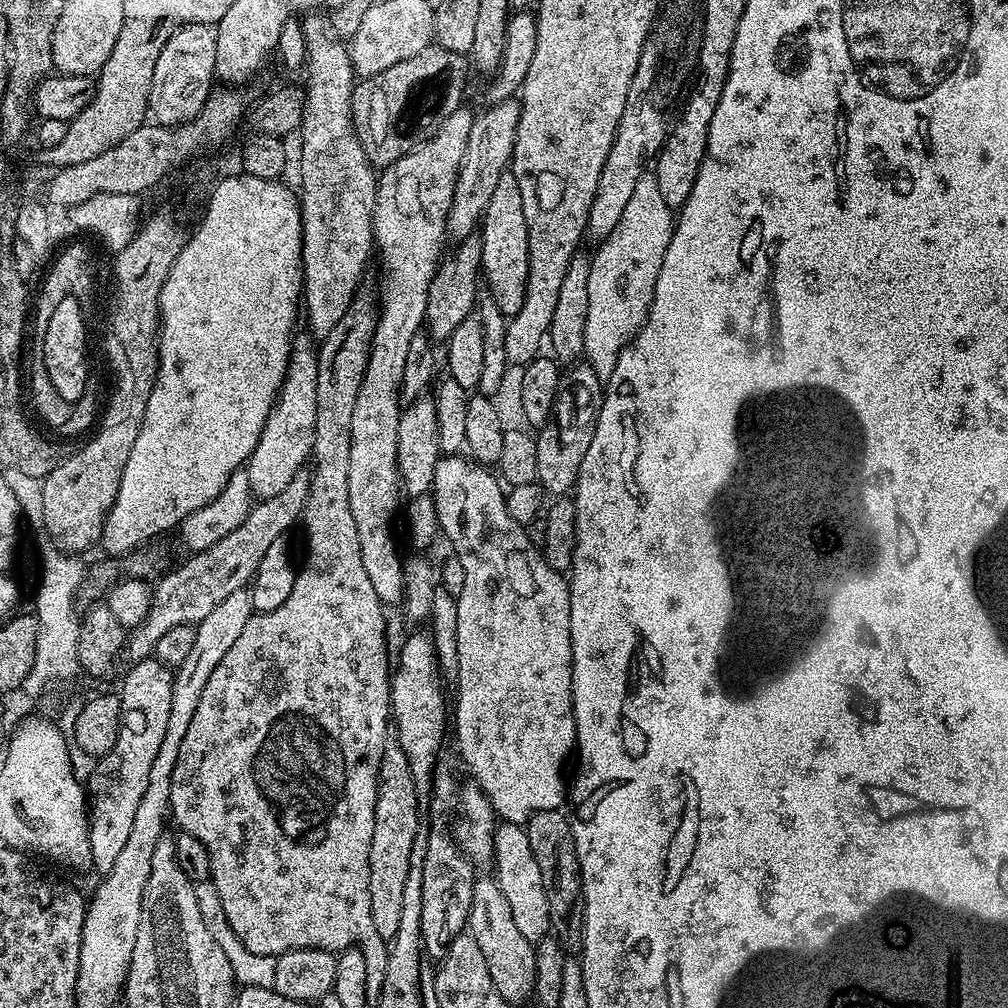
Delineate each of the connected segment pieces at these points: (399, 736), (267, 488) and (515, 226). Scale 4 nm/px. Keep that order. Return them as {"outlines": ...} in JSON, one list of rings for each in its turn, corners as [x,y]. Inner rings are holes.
{"outlines":[[[[427,631],[416,632],[404,640],[400,648],[400,665],[391,673],[392,706],[395,743],[404,751],[410,766],[417,805],[429,803],[432,794],[432,776],[436,772],[440,747],[444,744],[444,731],[450,728],[450,704],[444,701],[440,689],[442,673],[436,662],[436,647]]],[[[295,341],[290,352],[288,372],[276,394],[272,413],[266,418],[262,434],[248,458],[246,471],[250,490],[257,501],[274,498],[309,463],[314,442],[314,418],[318,410],[318,370],[316,369],[316,352],[306,341]]],[[[505,170],[494,185],[494,194],[490,194],[478,235],[482,242],[480,266],[483,283],[488,283],[487,295],[492,296],[498,310],[510,318],[518,314],[518,310],[522,310],[522,302],[526,302],[526,282],[530,270],[530,242],[526,234],[526,213],[522,211],[522,190],[518,190],[518,178],[514,178],[511,170]]]]}

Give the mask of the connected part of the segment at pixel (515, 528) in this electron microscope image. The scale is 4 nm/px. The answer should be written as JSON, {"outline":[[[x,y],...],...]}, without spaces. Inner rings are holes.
{"outline":[[[444,454],[434,470],[430,495],[438,510],[438,522],[443,539],[452,543],[451,550],[461,562],[465,571],[462,592],[456,597],[458,606],[458,666],[454,683],[456,683],[456,704],[454,700],[454,732],[456,728],[456,748],[473,776],[475,787],[488,795],[492,811],[501,821],[523,825],[538,811],[563,809],[566,804],[566,776],[564,780],[564,763],[569,763],[576,747],[576,723],[572,713],[572,647],[570,646],[570,590],[565,573],[554,571],[544,560],[544,553],[528,537],[525,525],[520,524],[507,510],[505,489],[489,469],[475,459],[464,454]]]}

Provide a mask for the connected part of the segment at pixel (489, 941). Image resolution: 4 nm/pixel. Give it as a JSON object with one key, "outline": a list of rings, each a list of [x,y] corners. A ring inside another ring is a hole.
{"outline":[[[481,875],[476,881],[472,909],[468,915],[466,928],[474,938],[474,942],[478,942],[482,950],[482,958],[486,958],[490,978],[500,997],[510,1006],[516,1006],[523,1000],[531,1001],[534,996],[536,949],[533,941],[527,940],[518,931],[518,925],[510,914],[510,905],[507,904],[498,882],[491,875]]]}

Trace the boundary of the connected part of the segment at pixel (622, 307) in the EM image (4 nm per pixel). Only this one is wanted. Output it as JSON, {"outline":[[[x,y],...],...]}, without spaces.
{"outline":[[[645,170],[634,186],[634,195],[626,205],[618,226],[599,245],[591,257],[589,276],[589,310],[586,315],[586,362],[601,378],[611,376],[618,354],[632,343],[648,320],[648,307],[654,298],[658,270],[668,249],[674,227],[673,209],[666,206],[655,175]]]}

